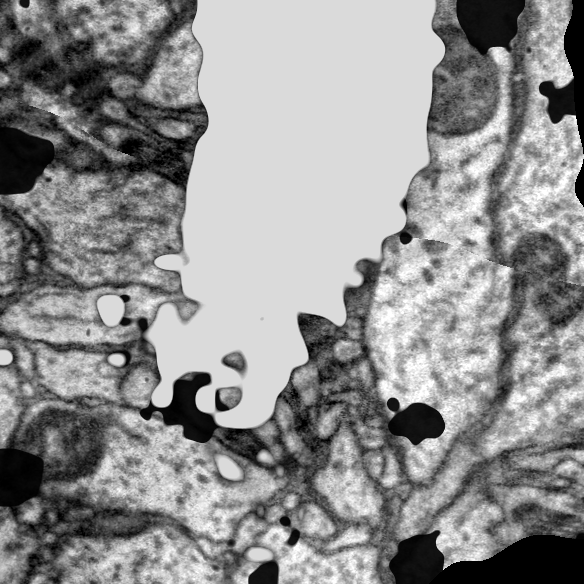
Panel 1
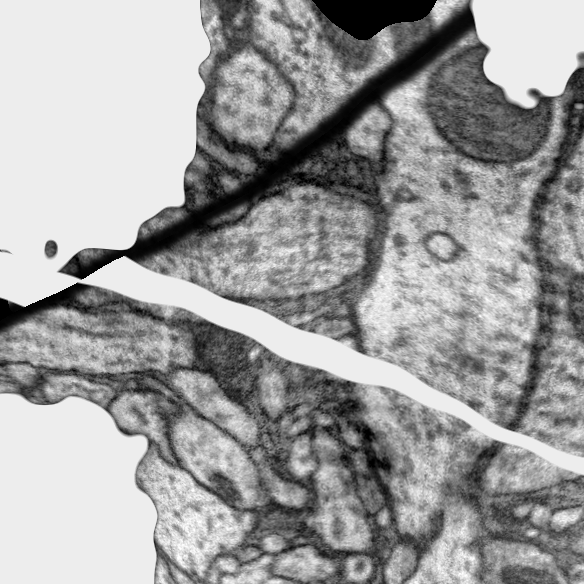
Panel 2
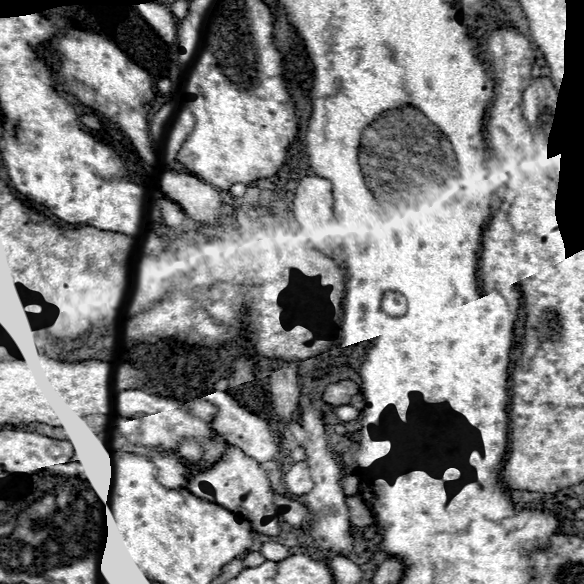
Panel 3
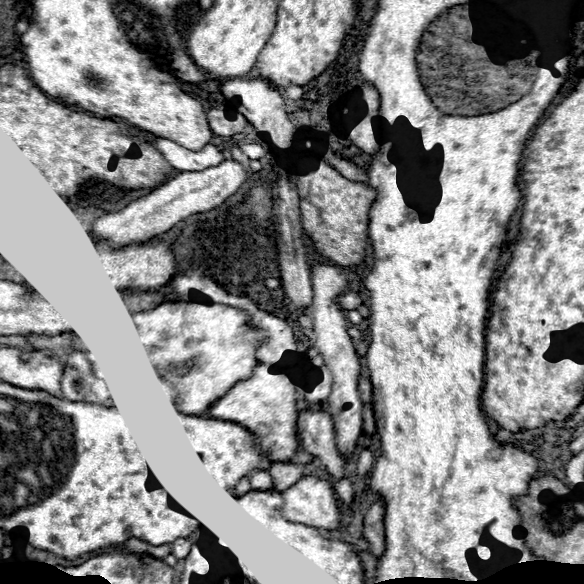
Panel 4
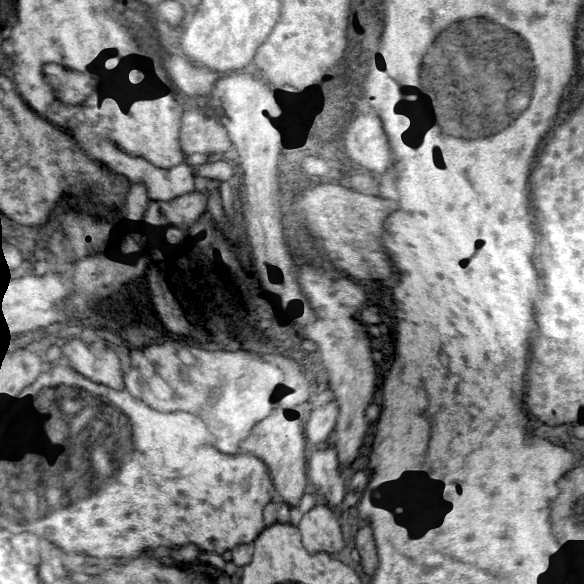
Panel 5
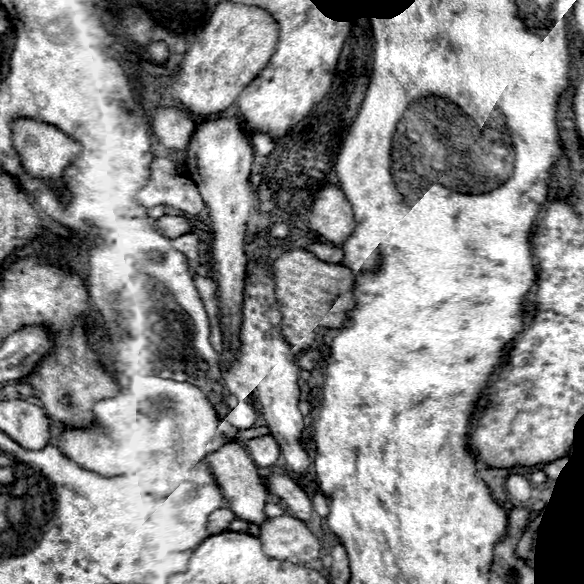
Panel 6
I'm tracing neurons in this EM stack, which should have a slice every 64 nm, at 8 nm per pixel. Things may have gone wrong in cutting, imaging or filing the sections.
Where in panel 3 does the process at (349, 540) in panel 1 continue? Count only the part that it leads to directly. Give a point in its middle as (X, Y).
(348, 575)

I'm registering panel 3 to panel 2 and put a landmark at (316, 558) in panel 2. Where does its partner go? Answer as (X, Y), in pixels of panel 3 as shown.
(304, 567)

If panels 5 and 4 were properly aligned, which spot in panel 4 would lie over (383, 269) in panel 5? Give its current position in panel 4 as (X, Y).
(369, 256)

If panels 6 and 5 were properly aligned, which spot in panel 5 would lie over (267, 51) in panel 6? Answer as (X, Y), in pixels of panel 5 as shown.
(276, 7)

